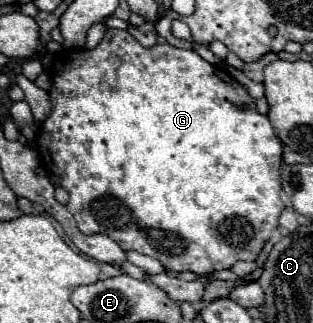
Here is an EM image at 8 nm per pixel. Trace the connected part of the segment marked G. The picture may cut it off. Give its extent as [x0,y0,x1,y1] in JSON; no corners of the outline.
[39,29,285,273]

